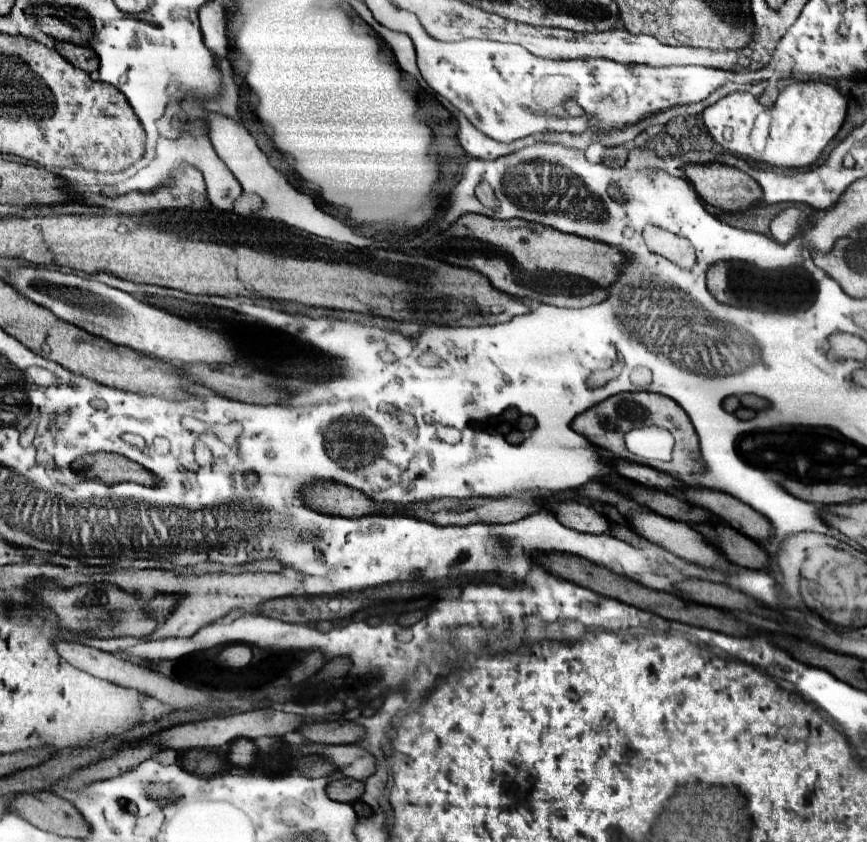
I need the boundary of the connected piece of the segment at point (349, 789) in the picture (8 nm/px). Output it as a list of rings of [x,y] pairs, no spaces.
[[[339,777],[339,779],[331,781],[331,785],[329,785],[327,791],[329,791],[331,799],[335,799],[335,801],[353,803],[353,801],[357,801],[357,799],[363,795],[365,783],[355,781],[355,779],[351,779],[351,777]]]

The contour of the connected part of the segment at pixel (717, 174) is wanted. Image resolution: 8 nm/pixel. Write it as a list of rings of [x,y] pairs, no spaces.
[[[691,163],[691,165],[685,167],[685,177],[695,187],[697,195],[705,203],[709,203],[709,205],[713,205],[713,207],[717,207],[721,211],[743,211],[743,209],[749,209],[761,197],[759,185],[745,171],[729,167],[729,165],[723,165],[723,163]]]

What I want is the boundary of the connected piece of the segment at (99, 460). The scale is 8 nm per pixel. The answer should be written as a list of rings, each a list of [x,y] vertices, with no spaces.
[[[115,453],[85,455],[85,457],[77,459],[73,467],[77,467],[77,465],[87,465],[89,479],[99,479],[105,485],[115,485],[115,483],[123,483],[123,481],[133,481],[133,483],[141,483],[141,485],[157,483],[155,473],[151,473],[143,465],[137,465],[135,461],[129,461],[127,457],[115,455]]]

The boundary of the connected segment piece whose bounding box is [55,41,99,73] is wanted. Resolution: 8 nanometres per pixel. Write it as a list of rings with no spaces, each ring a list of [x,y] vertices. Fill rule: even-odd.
[[[55,41],[55,49],[75,67],[91,73],[99,67],[99,57],[95,57],[95,51],[91,47],[77,47],[75,43],[67,41]]]

